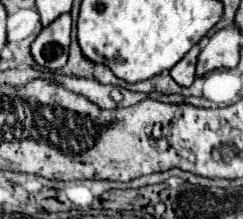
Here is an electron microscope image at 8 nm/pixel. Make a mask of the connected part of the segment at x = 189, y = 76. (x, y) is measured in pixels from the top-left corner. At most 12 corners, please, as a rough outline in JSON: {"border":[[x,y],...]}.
{"border":[[199,45],[169,71],[173,81],[189,87],[195,81]]}

